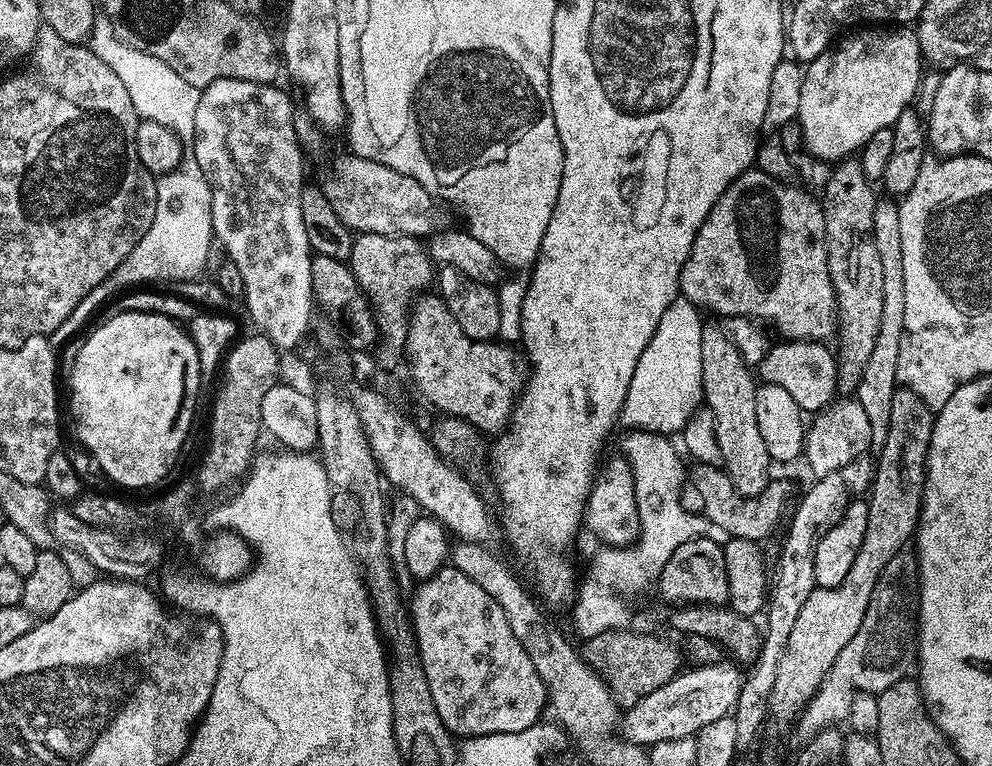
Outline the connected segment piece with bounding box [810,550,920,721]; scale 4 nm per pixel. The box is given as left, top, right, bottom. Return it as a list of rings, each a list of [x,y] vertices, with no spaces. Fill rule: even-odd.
[[[902,550],[886,562],[886,570],[880,572],[878,582],[874,586],[874,594],[870,594],[870,602],[866,606],[866,618],[862,618],[862,626],[858,626],[858,634],[842,646],[842,654],[838,658],[820,684],[815,696],[810,701],[811,711],[828,712],[832,720],[843,721],[850,710],[850,702],[857,692],[879,694],[886,686],[894,686],[894,682],[905,679],[908,672],[913,671],[918,660],[918,621],[920,619],[920,563],[916,561],[915,551]]]

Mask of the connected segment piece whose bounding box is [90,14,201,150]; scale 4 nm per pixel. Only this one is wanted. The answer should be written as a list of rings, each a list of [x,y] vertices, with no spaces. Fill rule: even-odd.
[[[97,15],[94,22],[94,30],[90,37],[90,47],[114,74],[118,74],[118,79],[122,86],[126,86],[126,94],[130,94],[130,102],[134,102],[134,110],[137,117],[154,122],[162,122],[179,138],[180,144],[185,150],[190,150],[194,146],[194,110],[198,110],[201,89],[196,88],[186,78],[174,74],[166,62],[146,54],[142,50],[134,50],[114,30],[114,26],[107,16]]]

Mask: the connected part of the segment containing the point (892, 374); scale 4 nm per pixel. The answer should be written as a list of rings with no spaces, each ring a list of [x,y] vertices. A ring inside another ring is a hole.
[[[881,199],[877,203],[873,218],[873,240],[878,250],[879,261],[882,264],[882,320],[879,323],[878,336],[874,341],[874,350],[871,351],[870,358],[866,362],[866,368],[862,370],[862,378],[854,389],[854,399],[860,403],[862,410],[866,410],[866,419],[870,422],[872,448],[876,450],[880,449],[886,442],[886,430],[890,426],[890,401],[894,398],[898,387],[896,378],[898,374],[898,350],[902,346],[904,323],[906,322],[906,282],[902,278],[902,236],[898,234],[898,214],[900,209],[891,199],[885,199]]]

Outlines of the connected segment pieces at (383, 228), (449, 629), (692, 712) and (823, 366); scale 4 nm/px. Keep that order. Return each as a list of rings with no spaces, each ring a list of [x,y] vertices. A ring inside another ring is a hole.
[[[351,154],[338,157],[328,177],[322,181],[322,187],[326,198],[330,198],[330,206],[334,206],[334,214],[338,214],[341,222],[356,234],[369,232],[427,238],[446,224],[445,209],[416,179],[398,174],[398,170],[382,166],[382,162],[370,162],[370,158]]]
[[[451,566],[440,568],[428,580],[421,580],[415,585],[416,593],[410,600],[410,619],[416,634],[416,646],[420,649],[420,661],[438,710],[438,718],[447,726],[456,738],[485,736],[486,734],[506,734],[521,732],[533,728],[546,712],[548,687],[542,682],[530,654],[522,650],[518,638],[502,614],[502,606],[474,582],[466,578],[462,570]]]
[[[719,662],[689,669],[689,672],[688,669],[681,671],[679,676],[666,682],[666,686],[654,690],[654,694],[646,694],[646,698],[623,713],[622,735],[625,740],[631,744],[651,746],[674,738],[695,737],[702,726],[718,722],[718,718],[735,709],[742,683],[741,669],[735,663]]]
[[[790,340],[773,343],[766,358],[758,365],[758,376],[765,384],[782,386],[798,402],[800,411],[805,414],[821,412],[832,403],[837,395],[836,362],[837,353],[828,349],[827,343],[819,340]]]

